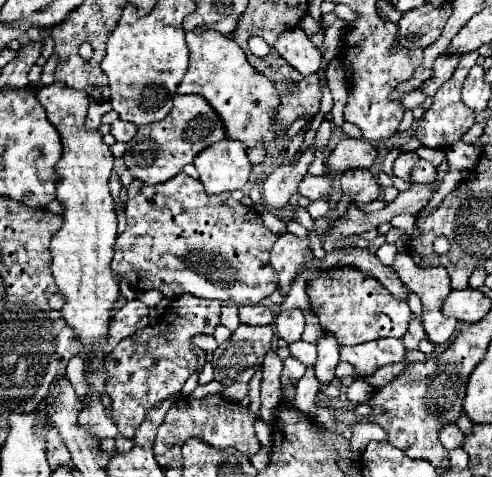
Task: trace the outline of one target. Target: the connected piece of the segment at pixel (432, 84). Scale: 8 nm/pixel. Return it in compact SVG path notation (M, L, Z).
M443 53L443 55L439 55L439 57L435 59L431 79L427 79L427 81L421 85L423 91L425 91L425 95L429 95L429 97L435 95L435 91L453 75L455 67L459 65L459 59L461 59L461 55L447 55L447 53Z

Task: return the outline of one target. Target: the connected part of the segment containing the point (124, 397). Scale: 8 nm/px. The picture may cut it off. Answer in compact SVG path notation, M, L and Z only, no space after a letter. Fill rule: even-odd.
M181 295L169 311L165 311L163 315L159 315L157 325L155 327L145 327L137 333L133 333L131 337L125 337L119 341L119 345L113 349L113 353L109 353L105 357L105 369L109 373L107 379L107 395L111 397L111 417L113 423L117 425L119 433L127 439L133 439L141 421L145 419L145 413L149 409L153 409L155 403L163 401L165 397L171 397L175 393L181 391L183 383L187 381L187 377L197 369L197 355L191 351L191 339L199 333L211 335L215 325L219 323L219 311L221 311L221 303L213 301L213 299L199 299L193 295Z

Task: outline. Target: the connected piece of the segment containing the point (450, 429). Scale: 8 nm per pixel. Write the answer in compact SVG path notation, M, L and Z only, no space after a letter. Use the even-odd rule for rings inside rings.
M455 423L453 425L441 425L439 437L441 437L441 443L447 451L451 451L455 447L461 447L461 443L463 443L463 433L459 431L459 427Z

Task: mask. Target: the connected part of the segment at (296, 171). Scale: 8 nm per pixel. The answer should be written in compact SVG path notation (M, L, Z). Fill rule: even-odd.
M301 147L303 153L291 165L277 167L263 183L263 203L271 209L283 209L289 199L297 193L299 181L305 177L309 163L313 161L313 147Z

